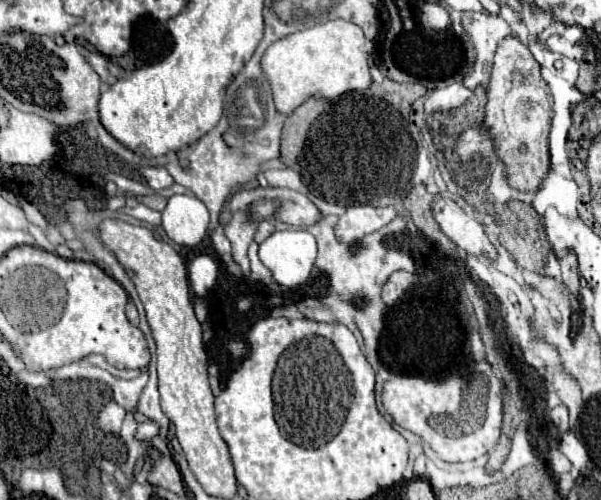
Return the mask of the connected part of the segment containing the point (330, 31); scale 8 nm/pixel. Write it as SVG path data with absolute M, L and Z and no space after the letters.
M344 19L318 23L274 41L266 49L260 63L262 73L270 83L276 109L284 115L292 115L292 111L300 107L308 97L336 99L346 91L366 89L372 83L372 77L364 41L364 31Z

